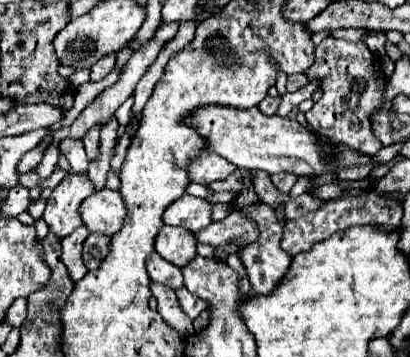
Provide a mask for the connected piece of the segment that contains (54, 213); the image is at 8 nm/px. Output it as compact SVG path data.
M70 173L50 195L42 219L48 223L50 233L58 239L68 237L76 227L82 225L78 207L94 193L94 185L86 175Z

